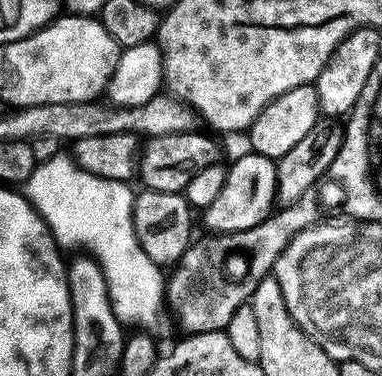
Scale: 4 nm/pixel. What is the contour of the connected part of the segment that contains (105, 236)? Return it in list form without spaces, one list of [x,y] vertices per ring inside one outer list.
[[[59,153],[35,167],[25,181],[24,194],[50,226],[59,248],[83,247],[83,252],[96,260],[106,278],[106,293],[118,322],[146,327],[157,321],[158,310],[164,307],[164,271],[140,249],[134,232],[135,192],[126,186],[120,179],[96,177],[79,167],[69,154]]]

